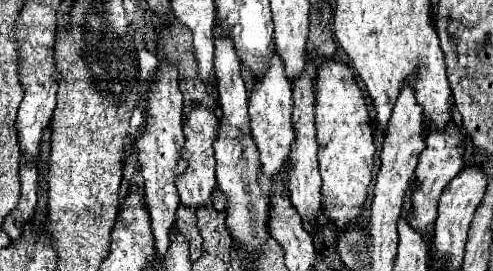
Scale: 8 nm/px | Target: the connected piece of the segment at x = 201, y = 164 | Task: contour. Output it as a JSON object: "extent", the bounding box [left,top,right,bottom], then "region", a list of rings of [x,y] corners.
{"extent":[176,105,218,207],"region":[[[196,105],[196,109],[192,109],[192,113],[184,121],[184,135],[186,135],[184,157],[188,157],[188,173],[184,173],[184,177],[178,177],[176,187],[180,193],[182,205],[200,207],[210,201],[210,195],[216,187],[216,177],[214,177],[214,141],[218,137],[216,115],[210,109]]]}

